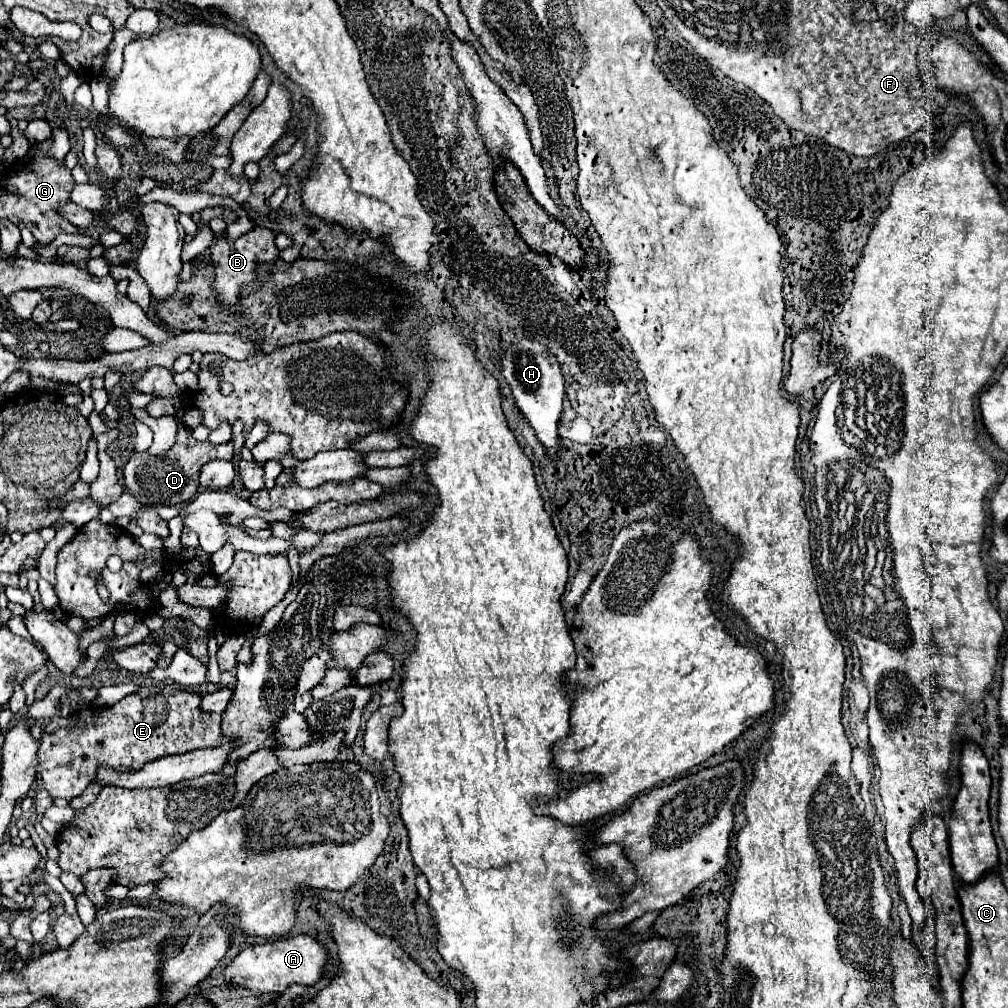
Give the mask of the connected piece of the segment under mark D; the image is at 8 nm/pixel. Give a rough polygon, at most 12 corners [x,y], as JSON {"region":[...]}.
{"region":[[178,420],[174,446],[134,452],[124,484],[142,504],[180,508],[200,468],[232,460],[232,442],[198,442]]}

